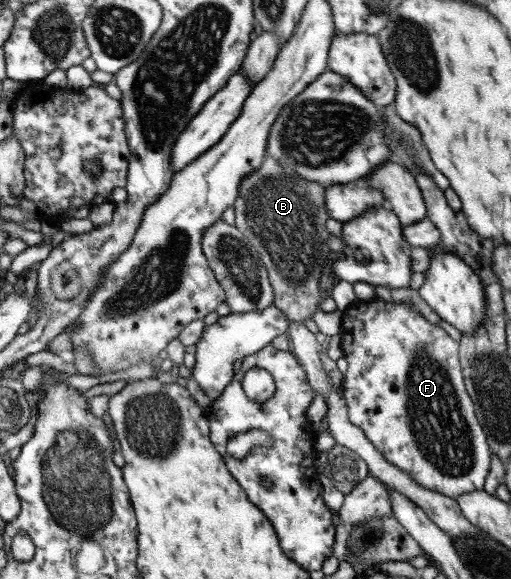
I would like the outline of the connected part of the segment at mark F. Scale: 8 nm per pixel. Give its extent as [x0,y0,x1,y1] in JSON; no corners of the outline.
[339,296,491,500]

